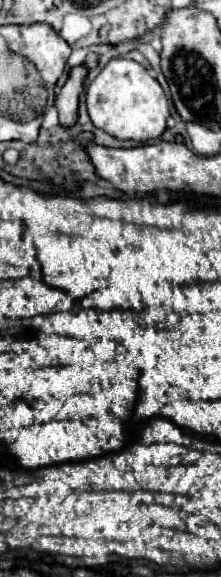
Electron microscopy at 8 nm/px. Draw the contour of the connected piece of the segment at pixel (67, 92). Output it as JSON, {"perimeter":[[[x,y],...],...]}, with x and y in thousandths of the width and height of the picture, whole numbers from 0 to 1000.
{"perimeter":[[[394,94],[385,107],[357,114],[330,114],[312,121],[303,142],[285,146],[276,159],[249,170],[249,187],[267,194],[267,215],[276,218],[330,218],[348,211],[357,201],[357,163],[376,159],[376,142],[403,128],[403,121],[421,121],[448,107],[439,94]]]}

